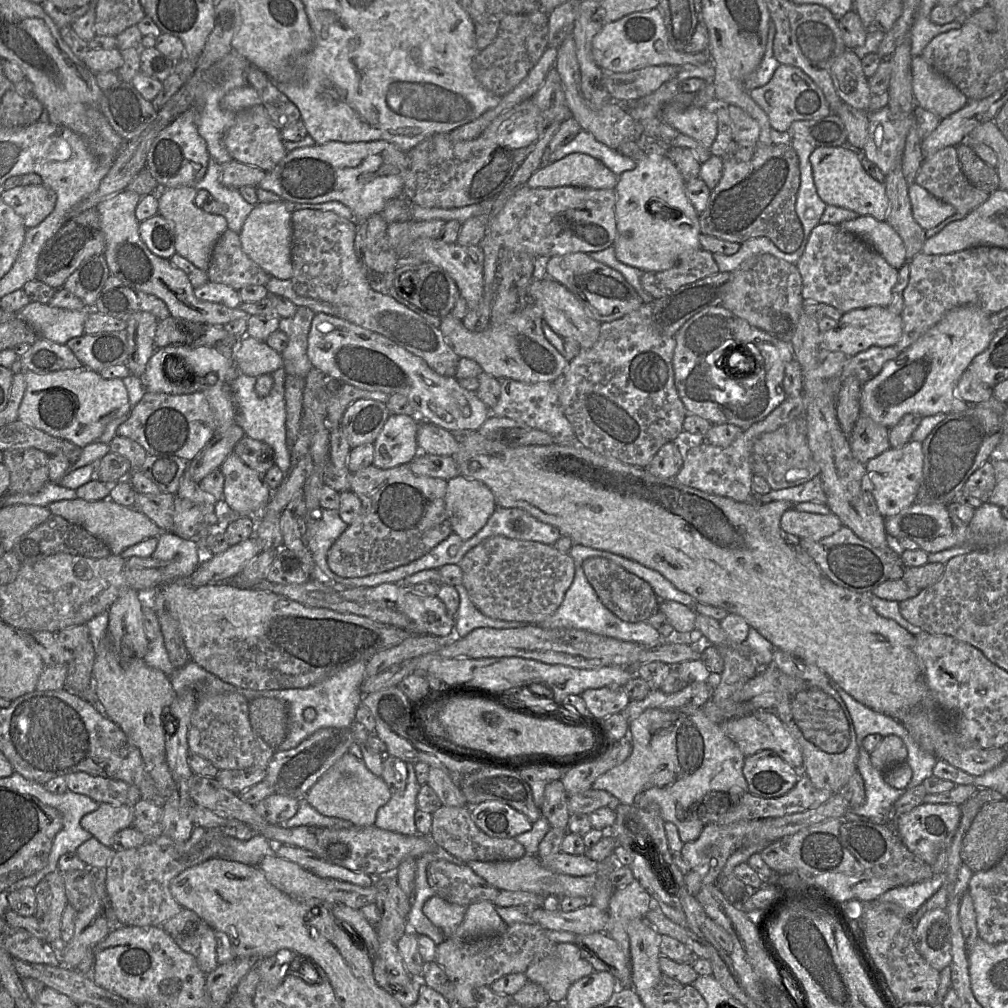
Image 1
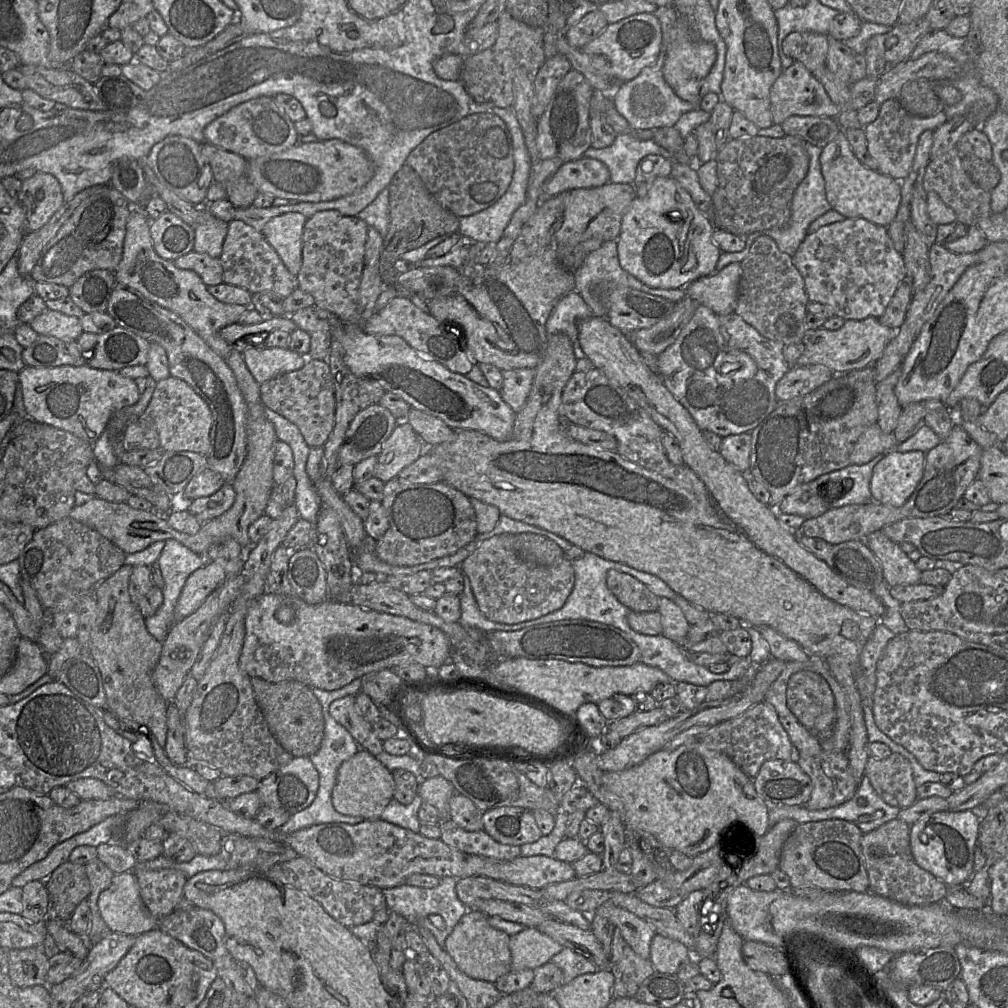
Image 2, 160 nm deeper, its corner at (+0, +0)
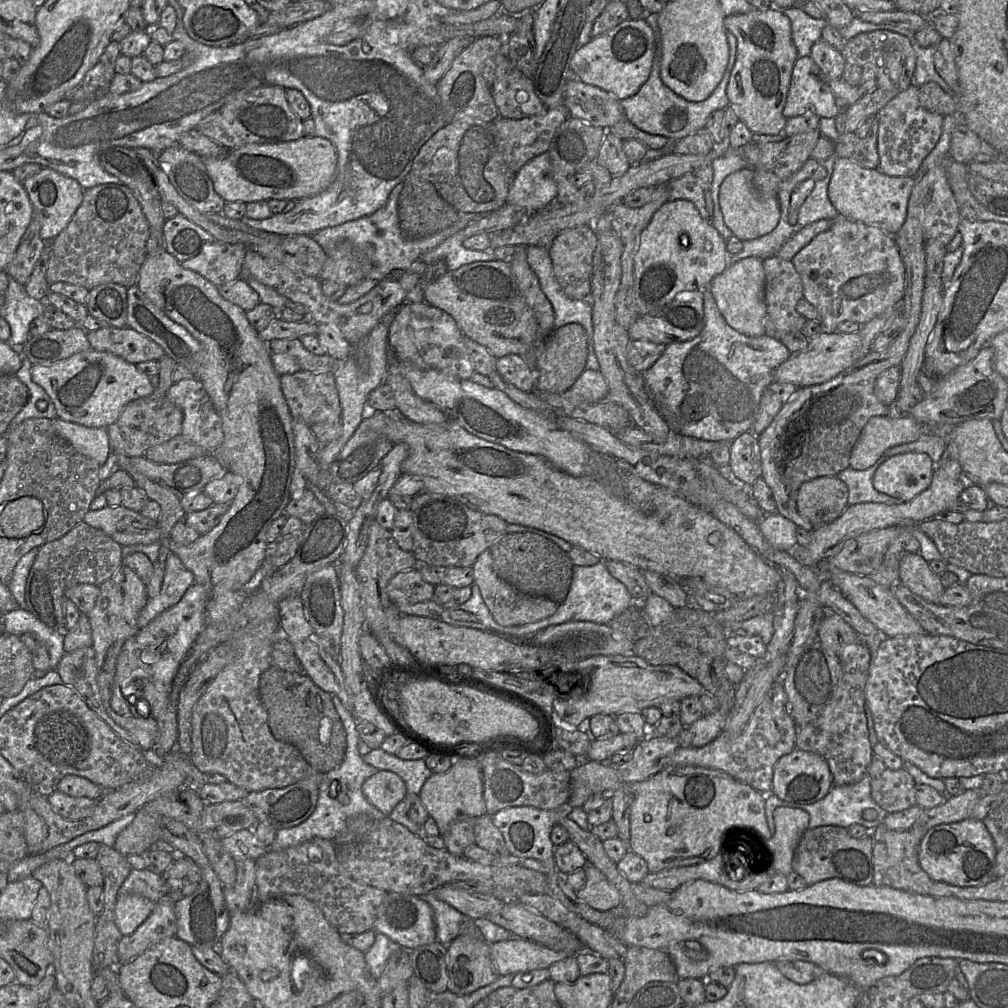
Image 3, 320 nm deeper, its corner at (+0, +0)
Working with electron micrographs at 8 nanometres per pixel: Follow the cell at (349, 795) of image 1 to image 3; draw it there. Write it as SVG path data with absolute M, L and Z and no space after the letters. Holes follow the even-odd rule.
M378 770L366 779L362 792L368 802L385 815L389 815L408 793L405 782L388 770Z

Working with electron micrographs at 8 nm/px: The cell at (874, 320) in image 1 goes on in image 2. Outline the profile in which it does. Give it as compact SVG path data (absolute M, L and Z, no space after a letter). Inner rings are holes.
M875 317L846 320L843 326L837 330L827 330L822 327L808 331L803 338L805 350L797 365L821 364L830 368L835 374L862 369L874 364L882 356L895 332L895 330L882 325Z

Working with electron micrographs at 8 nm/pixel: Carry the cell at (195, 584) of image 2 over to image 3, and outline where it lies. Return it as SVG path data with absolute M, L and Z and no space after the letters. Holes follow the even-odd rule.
M193 583L177 604L163 611L125 641L118 656L110 701L116 713L134 716L129 708L130 705L134 705L141 712L148 711L149 716L157 720L165 711L179 666L205 626L209 591L203 585ZM132 698L138 698L143 702L140 704L136 700L131 702Z

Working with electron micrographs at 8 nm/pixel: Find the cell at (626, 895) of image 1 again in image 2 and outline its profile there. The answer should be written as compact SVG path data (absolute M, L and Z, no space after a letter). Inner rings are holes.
M615 927L610 956L610 971L614 976L612 999L634 997L645 979L655 972L650 959L636 954Z

